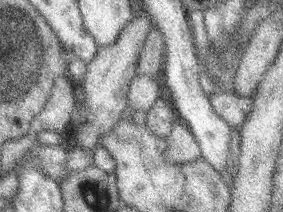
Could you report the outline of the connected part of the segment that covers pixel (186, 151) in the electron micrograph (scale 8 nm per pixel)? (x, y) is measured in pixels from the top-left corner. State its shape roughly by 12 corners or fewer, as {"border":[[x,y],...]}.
{"border":[[178,117],[165,138],[170,165],[199,158],[196,139]]}

